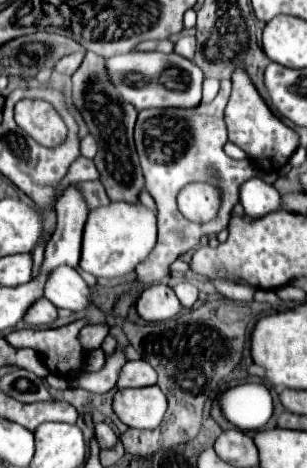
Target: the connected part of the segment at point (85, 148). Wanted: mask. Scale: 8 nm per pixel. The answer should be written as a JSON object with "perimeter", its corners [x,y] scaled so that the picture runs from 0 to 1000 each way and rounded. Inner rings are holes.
{"perimeter":[[[283,288],[264,297],[264,331],[283,340],[309,340],[316,331],[316,301],[303,297],[303,288]]]}

